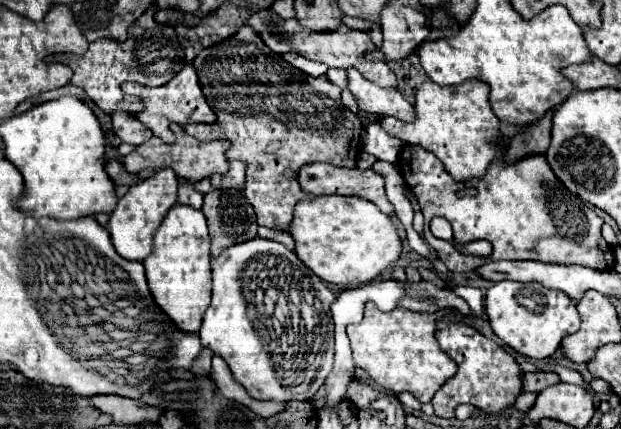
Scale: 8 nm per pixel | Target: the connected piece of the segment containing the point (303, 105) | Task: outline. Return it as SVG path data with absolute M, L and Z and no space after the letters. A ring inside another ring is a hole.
M244 25L234 37L200 51L192 65L198 71L200 87L218 121L184 129L198 141L230 141L232 147L226 155L230 161L246 163L244 193L254 207L258 225L286 229L292 221L294 205L300 199L311 197L298 185L300 167L314 161L348 169L356 167L362 123L342 105L342 89L326 77L310 77L288 65L278 53L264 45L250 25ZM296 129L314 131L316 139L308 139L308 143L304 139L304 145L316 145L316 149L296 151Z

